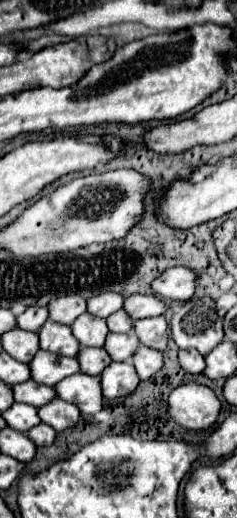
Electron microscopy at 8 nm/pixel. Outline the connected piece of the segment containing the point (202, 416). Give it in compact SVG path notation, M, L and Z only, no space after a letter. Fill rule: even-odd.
M182 384L168 396L170 418L188 430L202 430L216 422L220 412L220 400L202 384Z

